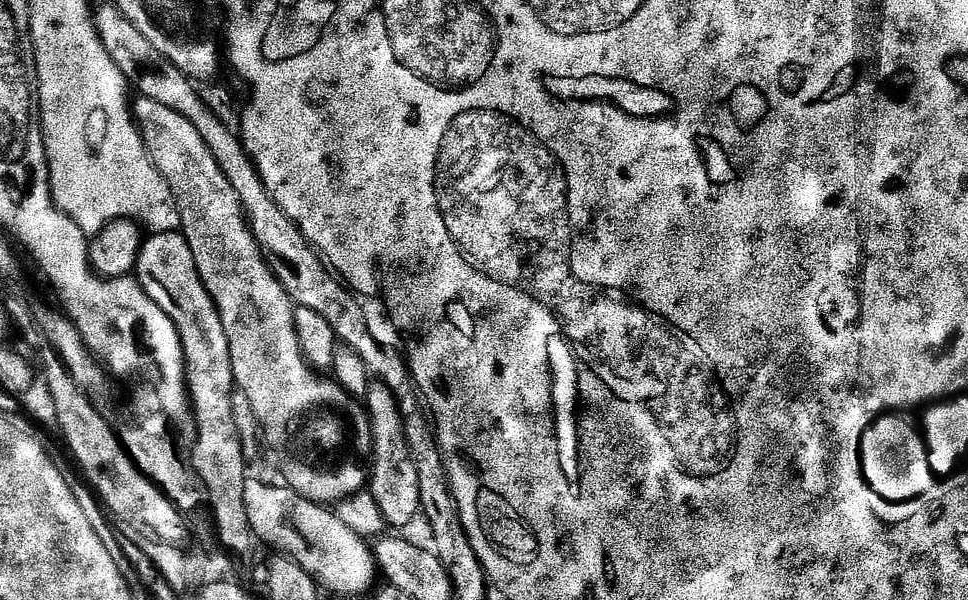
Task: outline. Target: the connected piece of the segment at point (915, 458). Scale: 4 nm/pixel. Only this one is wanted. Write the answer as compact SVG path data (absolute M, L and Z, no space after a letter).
M884 420L868 434L865 465L864 476L868 485L885 496L912 496L916 492L930 496L936 491L936 481L932 479L934 464L924 464L924 449L920 448L920 440L908 432L905 423L897 423L897 420Z

